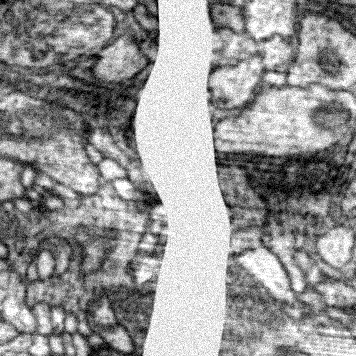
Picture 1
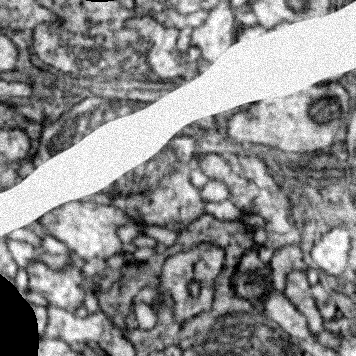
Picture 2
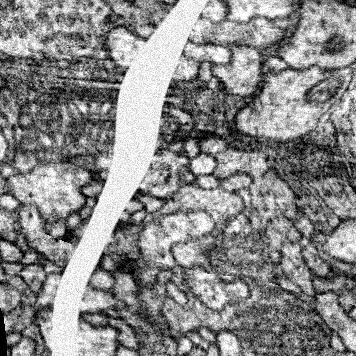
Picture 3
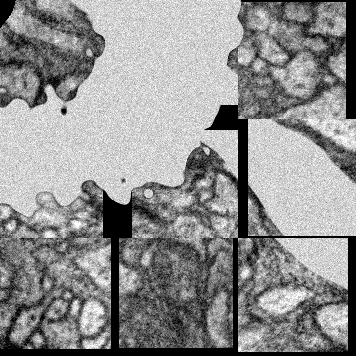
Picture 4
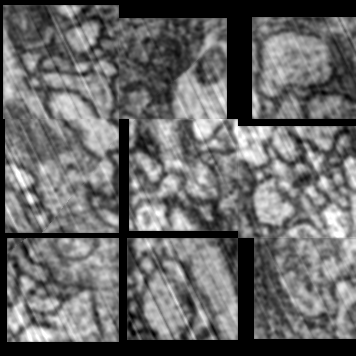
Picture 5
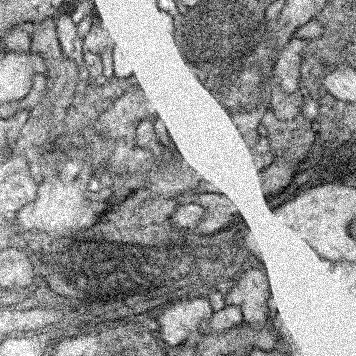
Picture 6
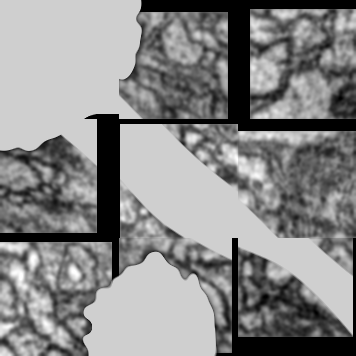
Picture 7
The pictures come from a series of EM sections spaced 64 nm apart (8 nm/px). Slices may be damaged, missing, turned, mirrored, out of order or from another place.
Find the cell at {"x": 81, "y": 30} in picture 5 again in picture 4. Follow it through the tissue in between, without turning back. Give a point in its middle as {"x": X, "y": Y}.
{"x": 286, "y": 297}

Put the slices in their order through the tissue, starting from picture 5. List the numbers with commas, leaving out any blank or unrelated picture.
5, 7, 1, 2, 3, 6, 4

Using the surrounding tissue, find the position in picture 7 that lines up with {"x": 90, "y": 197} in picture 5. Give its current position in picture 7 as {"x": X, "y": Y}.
{"x": 126, "y": 256}

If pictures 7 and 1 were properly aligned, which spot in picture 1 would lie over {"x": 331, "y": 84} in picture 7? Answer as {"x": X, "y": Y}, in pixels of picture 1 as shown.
{"x": 304, "y": 102}

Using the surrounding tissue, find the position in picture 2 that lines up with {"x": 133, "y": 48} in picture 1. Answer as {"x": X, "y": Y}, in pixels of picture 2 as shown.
{"x": 154, "y": 25}

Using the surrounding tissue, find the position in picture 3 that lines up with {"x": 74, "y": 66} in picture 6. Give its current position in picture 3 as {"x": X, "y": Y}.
{"x": 176, "y": 349}

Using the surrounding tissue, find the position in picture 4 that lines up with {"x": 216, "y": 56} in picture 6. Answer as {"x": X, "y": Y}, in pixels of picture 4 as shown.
{"x": 157, "y": 310}

